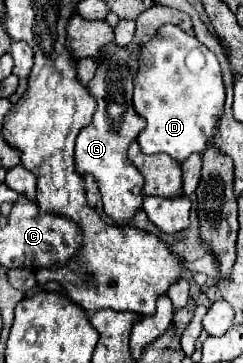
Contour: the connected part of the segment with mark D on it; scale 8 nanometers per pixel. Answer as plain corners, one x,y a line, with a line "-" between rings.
164,24
140,54
132,104
146,120
146,130
138,136
144,154
164,152
182,162
186,156
202,152
206,142
214,138
224,106
224,84
214,52
200,44
196,36
174,24

